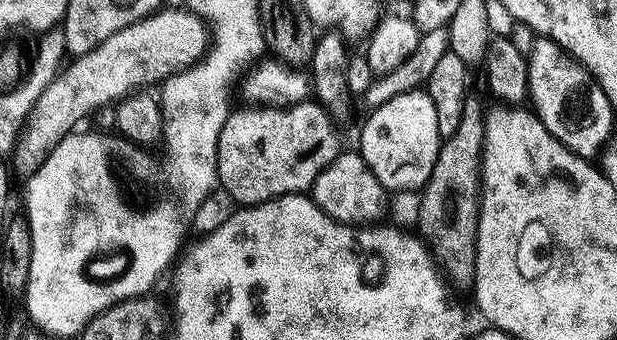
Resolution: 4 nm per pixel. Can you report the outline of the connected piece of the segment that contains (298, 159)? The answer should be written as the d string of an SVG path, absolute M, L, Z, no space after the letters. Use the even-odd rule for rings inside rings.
M314 101L284 107L246 105L243 111L231 110L221 120L218 142L218 187L226 190L238 205L266 203L281 195L300 195L313 188L316 177L336 154L334 135L330 132L331 118Z

